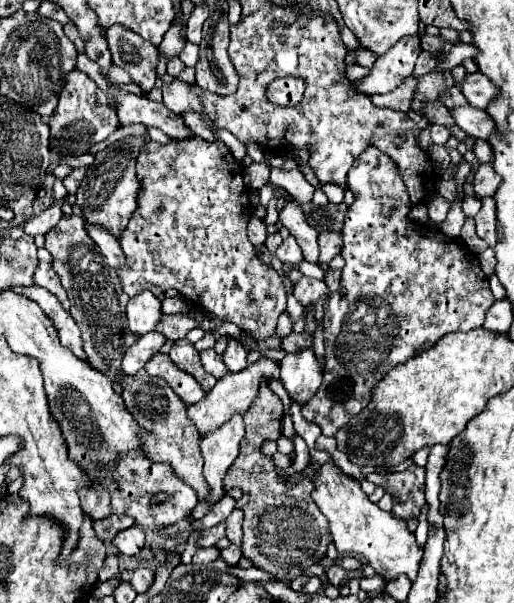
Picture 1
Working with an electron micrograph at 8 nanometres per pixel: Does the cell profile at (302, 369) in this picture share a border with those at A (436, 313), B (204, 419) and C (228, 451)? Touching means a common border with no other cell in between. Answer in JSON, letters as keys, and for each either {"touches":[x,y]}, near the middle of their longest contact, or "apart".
{"A":{"touches":[319,387]},"B":{"touches":[279,370]},"C":"apart"}

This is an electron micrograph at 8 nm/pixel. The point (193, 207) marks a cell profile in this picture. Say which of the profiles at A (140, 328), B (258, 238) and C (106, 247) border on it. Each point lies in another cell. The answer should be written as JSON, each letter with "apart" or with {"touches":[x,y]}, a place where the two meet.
{"A":{"touches":[146,290]},"B":{"touches":[247,233]},"C":{"touches":[124,255]}}

